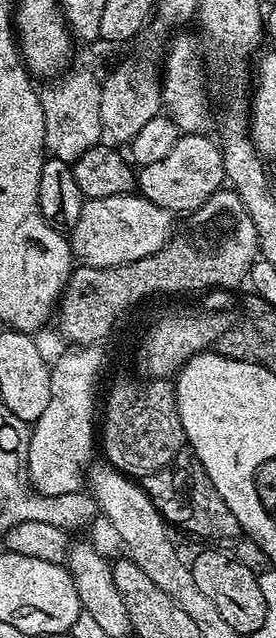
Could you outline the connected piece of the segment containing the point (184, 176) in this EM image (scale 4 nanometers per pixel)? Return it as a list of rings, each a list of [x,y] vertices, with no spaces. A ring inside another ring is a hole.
[[[205,133],[178,136],[175,148],[160,161],[143,167],[137,175],[140,194],[165,211],[192,213],[209,200],[216,191],[222,190],[225,179],[225,162],[220,146],[209,140]]]

